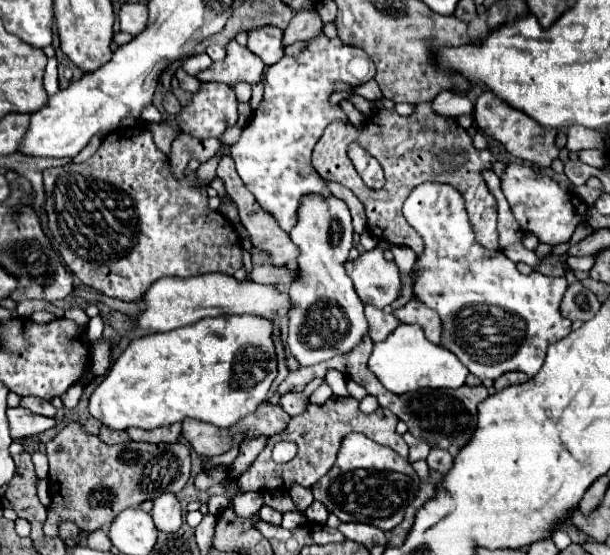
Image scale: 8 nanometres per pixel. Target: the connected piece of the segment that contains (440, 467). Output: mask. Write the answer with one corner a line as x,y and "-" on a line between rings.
432,447
426,461
428,461
430,469
436,469
436,471
440,471
444,475
452,465
452,455
448,451
442,451
440,447

